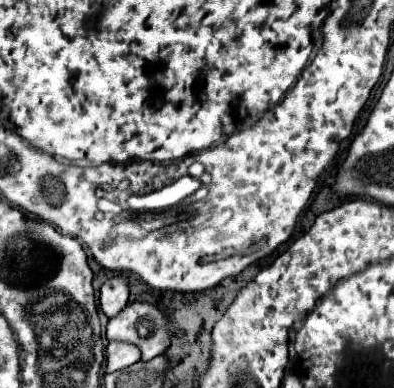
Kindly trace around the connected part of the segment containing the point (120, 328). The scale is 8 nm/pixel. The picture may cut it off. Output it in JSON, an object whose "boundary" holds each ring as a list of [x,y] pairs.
{"boundary":[[[143,301],[129,303],[121,313],[109,319],[107,339],[135,343],[143,353],[143,361],[165,353],[165,349],[171,343],[163,311]]]}

